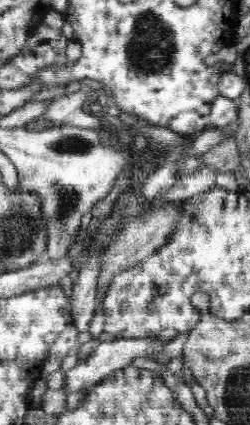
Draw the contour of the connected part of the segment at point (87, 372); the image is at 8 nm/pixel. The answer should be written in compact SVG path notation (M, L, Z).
M141 337L141 339L117 338L110 342L103 341L92 351L89 357L81 360L73 369L66 373L64 388L69 393L81 391L81 389L89 389L89 387L95 386L97 382L111 378L115 371L129 367L134 358L147 359L152 354L153 356L161 355L167 343L169 341L160 341L158 337L155 337L155 339L148 339L148 337Z

